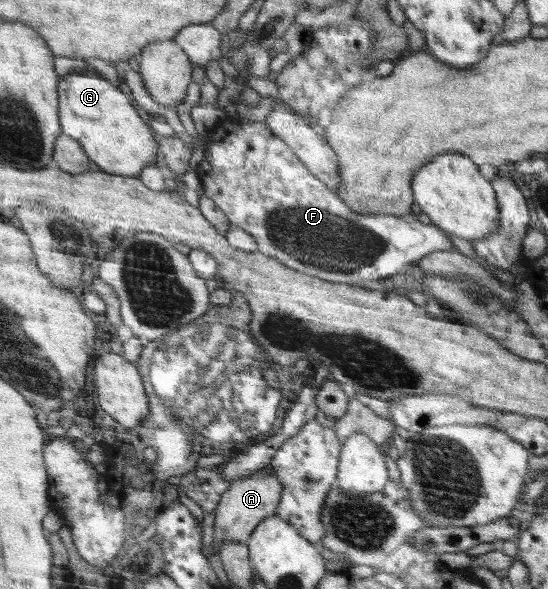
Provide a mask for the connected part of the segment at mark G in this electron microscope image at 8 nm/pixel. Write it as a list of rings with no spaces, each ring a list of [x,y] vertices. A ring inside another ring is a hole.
[[[72,74],[61,79],[60,94],[62,134],[78,141],[102,171],[138,177],[146,165],[156,164],[159,147],[152,139],[152,131],[118,86],[100,75]]]

